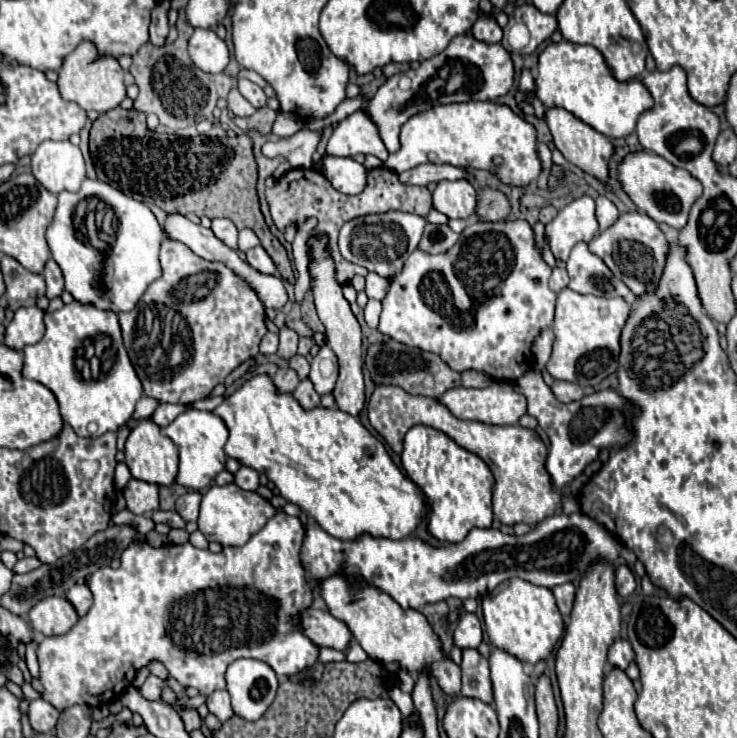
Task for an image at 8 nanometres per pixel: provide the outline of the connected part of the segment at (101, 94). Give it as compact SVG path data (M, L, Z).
M82 42L70 56L66 56L62 68L58 70L58 88L62 92L64 100L76 102L86 112L96 110L100 114L110 112L112 108L120 106L120 102L126 98L126 86L124 86L124 70L120 68L118 60L114 58L100 58L94 44Z

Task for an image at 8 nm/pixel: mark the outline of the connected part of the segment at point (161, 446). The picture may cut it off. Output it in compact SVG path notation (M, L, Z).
M152 418L142 420L138 426L132 428L126 440L126 466L130 468L132 476L138 480L146 480L150 484L174 484L174 476L178 472L178 450L174 442L164 436L162 428L152 422Z

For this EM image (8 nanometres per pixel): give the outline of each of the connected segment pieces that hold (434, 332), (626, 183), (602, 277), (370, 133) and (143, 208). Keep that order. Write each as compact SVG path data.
M472 220L468 222L468 226L462 230L462 240L458 240L448 252L444 254L436 254L430 256L422 250L414 250L402 272L398 276L394 276L390 280L390 290L386 294L386 298L382 300L382 314L380 314L380 326L378 330L386 336L390 336L392 340L398 340L406 346L412 348L422 348L426 352L434 352L438 354L452 370L456 372L464 372L464 370L478 370L484 372L486 376L490 376L494 382L516 382L518 378L522 378L528 370L530 370L530 348L534 338L544 330L544 326L548 328L554 320L554 304L556 304L556 294L548 288L548 278L552 274L552 268L544 262L542 254L536 248L534 242L534 232L532 226L526 220L502 220L502 222L484 222L484 220Z
M648 150L626 154L622 158L622 162L616 166L616 178L622 186L622 190L638 206L638 210L646 212L652 220L664 222L678 230L688 220L690 204L694 204L694 200L702 194L702 186L686 170L674 168L674 164L666 162L666 158L662 158L654 152L648 152Z
M578 242L566 260L566 270L570 274L570 284L574 292L580 294L594 294L602 298L616 298L616 296L630 296L628 286L618 280L610 268L588 250L586 242Z
M358 110L344 118L338 128L334 128L328 138L324 156L356 156L356 154L372 154L382 162L388 158L388 150L382 144L378 130L370 116L364 110Z
M84 180L80 192L60 192L58 194L58 208L54 214L54 222L46 230L46 240L52 252L52 258L62 268L66 290L74 296L80 304L92 304L100 310L112 312L130 312L136 302L142 298L146 288L162 276L162 268L158 262L160 244L164 240L164 232L150 212L150 208L120 190L112 188L100 180Z

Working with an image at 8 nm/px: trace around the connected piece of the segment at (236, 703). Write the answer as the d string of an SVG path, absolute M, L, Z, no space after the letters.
M240 658L228 666L226 684L234 712L246 720L258 720L276 696L278 678L268 664Z

